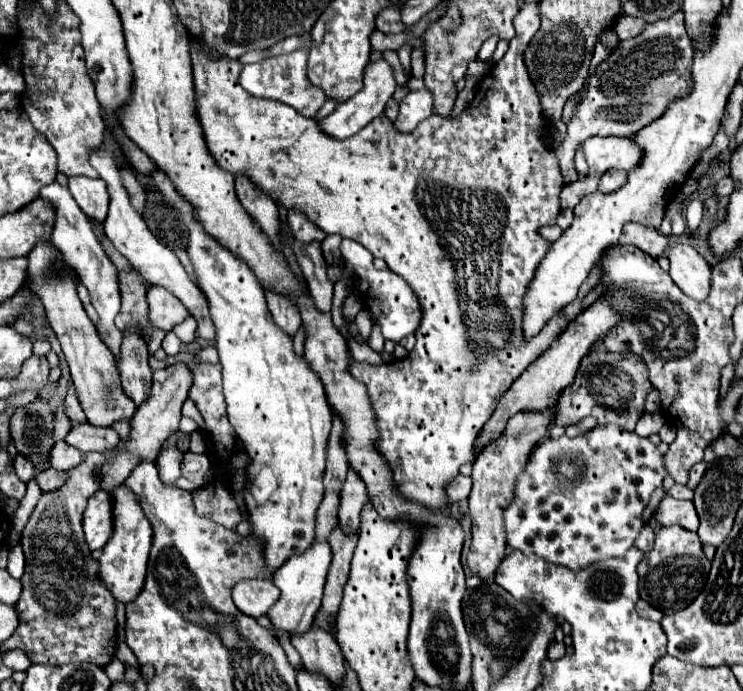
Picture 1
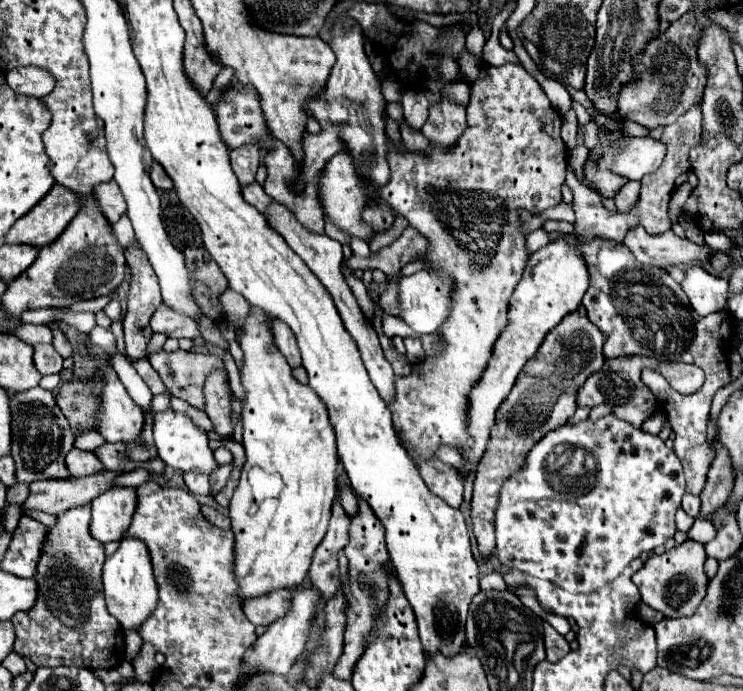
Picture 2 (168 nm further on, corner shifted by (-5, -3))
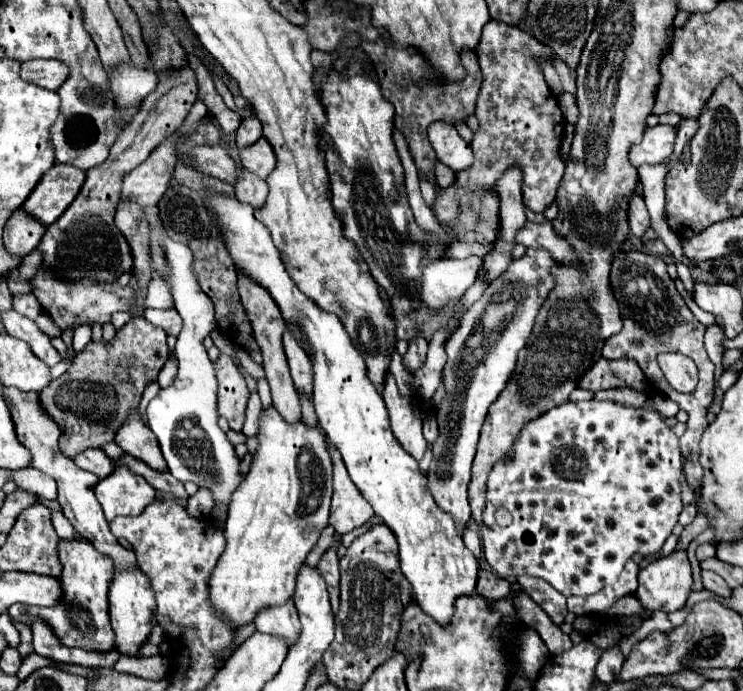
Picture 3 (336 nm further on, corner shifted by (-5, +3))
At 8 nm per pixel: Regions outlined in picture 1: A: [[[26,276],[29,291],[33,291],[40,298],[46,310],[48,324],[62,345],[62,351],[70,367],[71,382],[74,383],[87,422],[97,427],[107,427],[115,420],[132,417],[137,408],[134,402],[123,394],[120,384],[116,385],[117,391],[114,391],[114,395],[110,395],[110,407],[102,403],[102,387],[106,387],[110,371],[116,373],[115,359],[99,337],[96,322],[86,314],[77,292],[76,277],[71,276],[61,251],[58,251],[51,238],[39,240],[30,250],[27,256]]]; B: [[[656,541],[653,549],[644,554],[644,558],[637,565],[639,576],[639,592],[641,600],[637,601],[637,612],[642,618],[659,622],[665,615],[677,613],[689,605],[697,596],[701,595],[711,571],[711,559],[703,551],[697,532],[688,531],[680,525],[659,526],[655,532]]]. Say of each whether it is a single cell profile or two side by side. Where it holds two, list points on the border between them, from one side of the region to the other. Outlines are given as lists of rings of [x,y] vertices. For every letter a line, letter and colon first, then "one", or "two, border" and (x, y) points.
A: one
B: two, border (641, 600), (645, 600), (665, 614)

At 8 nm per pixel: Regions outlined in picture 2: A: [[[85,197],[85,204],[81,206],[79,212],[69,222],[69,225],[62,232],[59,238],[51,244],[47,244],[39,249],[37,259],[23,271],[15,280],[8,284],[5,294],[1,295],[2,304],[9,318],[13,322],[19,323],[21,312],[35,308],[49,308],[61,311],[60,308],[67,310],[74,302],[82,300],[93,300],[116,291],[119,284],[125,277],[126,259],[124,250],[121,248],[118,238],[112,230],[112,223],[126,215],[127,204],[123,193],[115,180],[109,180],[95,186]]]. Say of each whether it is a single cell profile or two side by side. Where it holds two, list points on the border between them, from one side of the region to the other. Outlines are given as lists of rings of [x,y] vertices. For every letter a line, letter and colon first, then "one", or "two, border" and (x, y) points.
A: two, border (92, 191), (93, 197), (104, 217), (111, 223)

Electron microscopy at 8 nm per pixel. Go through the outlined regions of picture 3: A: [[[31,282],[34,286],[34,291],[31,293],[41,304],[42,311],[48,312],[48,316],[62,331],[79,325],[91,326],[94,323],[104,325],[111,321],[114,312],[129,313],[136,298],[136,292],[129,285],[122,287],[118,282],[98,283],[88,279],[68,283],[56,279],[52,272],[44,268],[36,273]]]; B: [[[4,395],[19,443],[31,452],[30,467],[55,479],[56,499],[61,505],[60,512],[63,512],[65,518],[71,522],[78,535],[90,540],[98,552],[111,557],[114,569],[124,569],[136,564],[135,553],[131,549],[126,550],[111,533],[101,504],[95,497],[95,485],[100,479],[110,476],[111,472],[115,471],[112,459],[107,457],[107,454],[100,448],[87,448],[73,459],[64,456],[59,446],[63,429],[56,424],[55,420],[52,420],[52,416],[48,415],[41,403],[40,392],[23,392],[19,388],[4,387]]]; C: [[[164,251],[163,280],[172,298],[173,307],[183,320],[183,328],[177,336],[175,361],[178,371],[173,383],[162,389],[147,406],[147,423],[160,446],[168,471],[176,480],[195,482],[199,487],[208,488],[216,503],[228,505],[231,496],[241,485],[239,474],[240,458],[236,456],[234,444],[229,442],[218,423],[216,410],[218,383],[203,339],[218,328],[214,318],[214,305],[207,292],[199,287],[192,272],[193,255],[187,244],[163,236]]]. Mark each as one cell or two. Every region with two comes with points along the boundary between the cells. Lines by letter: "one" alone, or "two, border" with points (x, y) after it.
A: one
B: two, border (73, 459), (72, 461), (78, 467), (86, 469), (100, 478)
C: one

